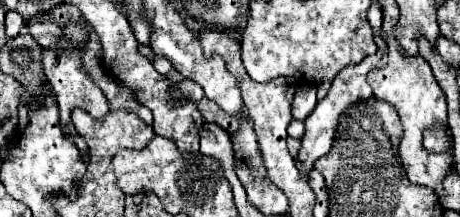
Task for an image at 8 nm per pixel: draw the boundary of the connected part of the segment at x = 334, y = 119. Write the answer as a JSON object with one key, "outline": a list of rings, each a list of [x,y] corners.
{"outline":[[[374,34],[374,42],[376,42],[376,46],[378,46],[378,52],[372,54],[372,56],[366,56],[360,64],[354,64],[354,66],[348,66],[346,70],[342,70],[342,72],[334,78],[328,96],[326,96],[324,100],[320,100],[318,106],[314,108],[314,112],[304,120],[304,124],[306,124],[306,134],[304,134],[304,138],[302,138],[302,148],[300,148],[298,158],[296,158],[296,166],[298,166],[298,170],[300,170],[304,176],[312,170],[314,162],[316,162],[320,156],[324,156],[324,154],[328,154],[328,152],[332,150],[334,134],[336,134],[340,116],[346,112],[346,108],[354,106],[356,102],[362,102],[362,100],[370,100],[370,98],[372,98],[372,88],[370,88],[368,82],[366,82],[366,74],[368,74],[370,70],[374,70],[374,68],[386,66],[386,54],[388,54],[386,42],[384,42],[384,38],[382,38],[380,34]]]}

